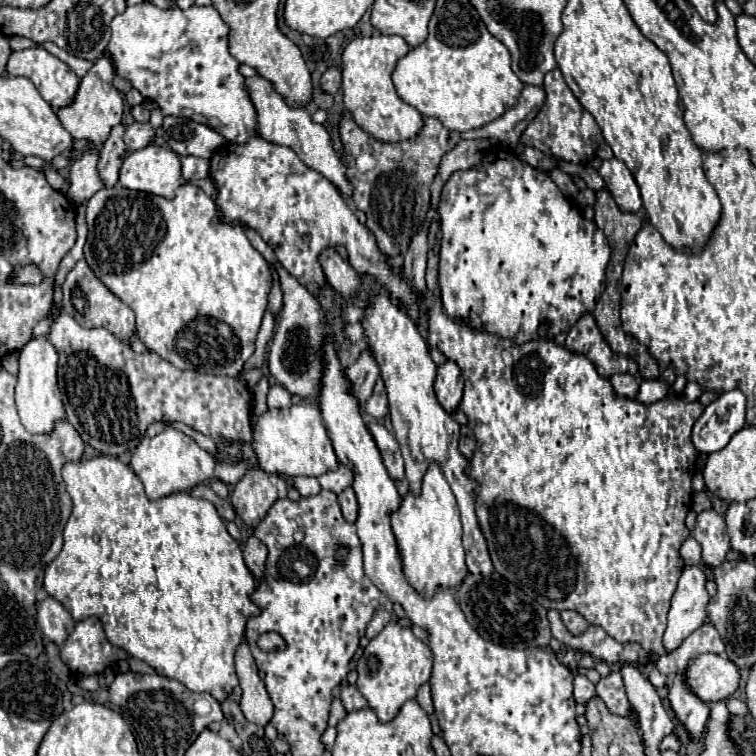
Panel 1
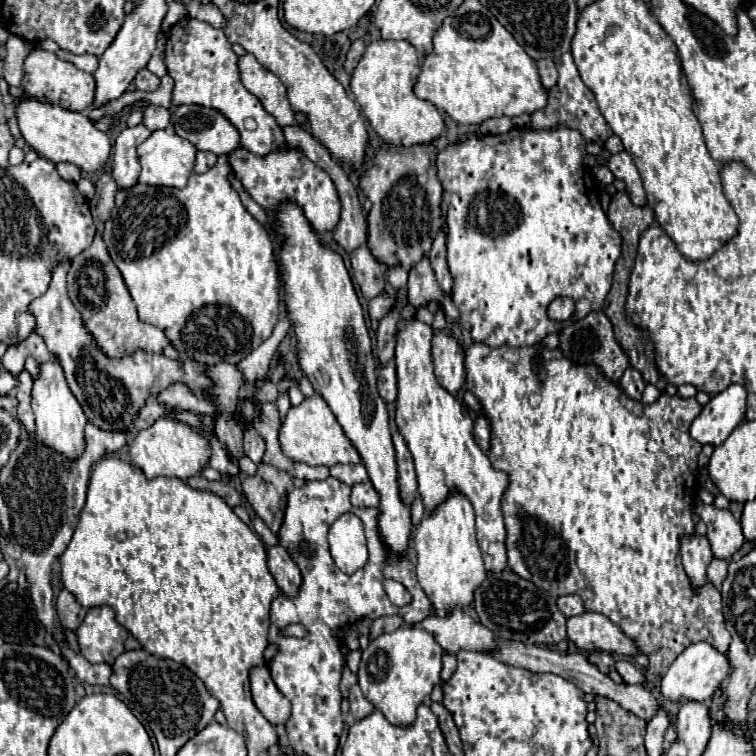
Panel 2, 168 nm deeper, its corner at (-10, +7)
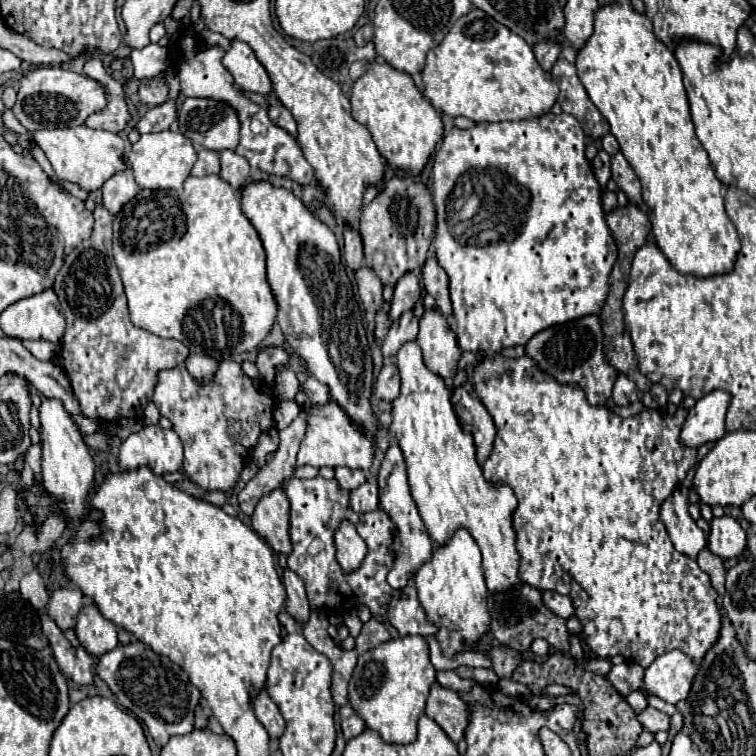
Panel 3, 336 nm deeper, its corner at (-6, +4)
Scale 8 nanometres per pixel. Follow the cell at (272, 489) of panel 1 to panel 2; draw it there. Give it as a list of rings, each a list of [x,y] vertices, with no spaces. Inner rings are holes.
[[[262,463],[258,473],[254,477],[246,477],[242,487],[256,515],[260,515],[268,529],[278,535],[284,521],[286,495],[294,487],[292,477],[272,465]]]

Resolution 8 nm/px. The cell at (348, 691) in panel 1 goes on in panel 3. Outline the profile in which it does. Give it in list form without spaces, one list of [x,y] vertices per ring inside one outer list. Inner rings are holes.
[[[342,706],[340,708],[340,726],[342,726],[342,732],[344,732],[346,740],[358,736],[366,728],[364,720],[360,718],[360,714],[352,706]]]

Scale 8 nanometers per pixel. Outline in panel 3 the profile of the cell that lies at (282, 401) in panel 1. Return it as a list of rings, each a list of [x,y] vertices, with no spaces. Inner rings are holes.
[[[280,400],[274,408],[274,424],[278,430],[284,430],[296,416],[300,414],[300,406],[294,400]]]

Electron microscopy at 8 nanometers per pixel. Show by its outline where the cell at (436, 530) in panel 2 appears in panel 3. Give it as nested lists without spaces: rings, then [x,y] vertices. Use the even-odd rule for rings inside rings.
[[[458,528],[454,536],[444,544],[432,550],[432,558],[424,562],[416,574],[418,600],[426,610],[428,618],[440,628],[436,640],[442,646],[444,656],[452,658],[456,652],[470,650],[472,644],[480,640],[480,636],[488,630],[488,608],[486,608],[486,582],[480,562],[480,548],[472,534],[466,528]],[[466,640],[466,644],[462,644]]]

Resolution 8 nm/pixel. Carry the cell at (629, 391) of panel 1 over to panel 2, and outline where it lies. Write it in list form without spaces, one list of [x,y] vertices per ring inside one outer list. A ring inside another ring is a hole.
[[[628,367],[628,369],[624,371],[622,379],[620,379],[620,387],[622,387],[622,391],[624,391],[630,399],[640,401],[640,397],[642,397],[642,391],[644,391],[646,383],[644,383],[642,375],[640,375],[634,367]]]

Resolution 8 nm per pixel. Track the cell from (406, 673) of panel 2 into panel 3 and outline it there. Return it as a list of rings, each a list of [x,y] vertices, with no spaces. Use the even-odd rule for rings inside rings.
[[[422,636],[390,638],[388,642],[358,656],[350,680],[350,704],[386,742],[410,744],[416,738],[416,722],[424,712],[436,670],[430,664],[428,642]]]

